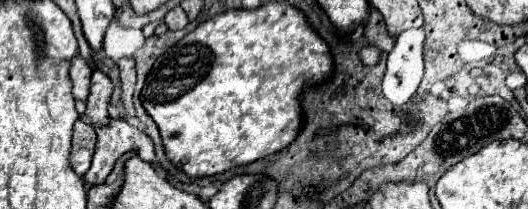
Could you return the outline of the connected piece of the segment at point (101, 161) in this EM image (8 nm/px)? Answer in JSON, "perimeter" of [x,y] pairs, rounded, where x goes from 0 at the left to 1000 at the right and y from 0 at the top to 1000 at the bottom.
{"perimeter":[[[208,565],[208,593],[178,603],[178,622],[186,641],[186,670],[174,794],[159,842],[163,900],[170,900],[174,880],[193,880],[212,823],[220,766],[239,727],[258,727],[269,766],[292,775],[288,670],[261,612],[246,603],[239,574]]]}

